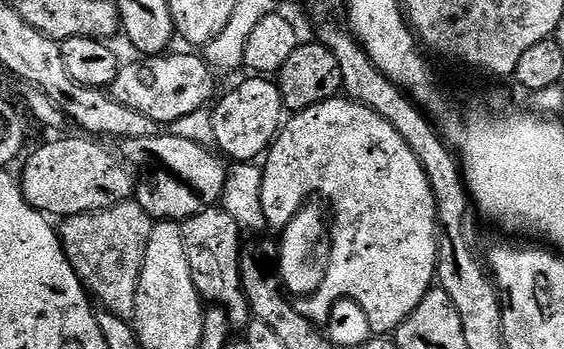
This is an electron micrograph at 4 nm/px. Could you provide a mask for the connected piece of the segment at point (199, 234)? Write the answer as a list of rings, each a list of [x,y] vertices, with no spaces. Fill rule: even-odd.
[[[217,205],[183,220],[182,226],[190,273],[194,277],[194,285],[201,300],[221,307],[233,332],[243,332],[253,318],[240,280],[242,232],[239,225],[234,221],[234,217],[230,217],[230,213],[224,211],[223,206]]]

